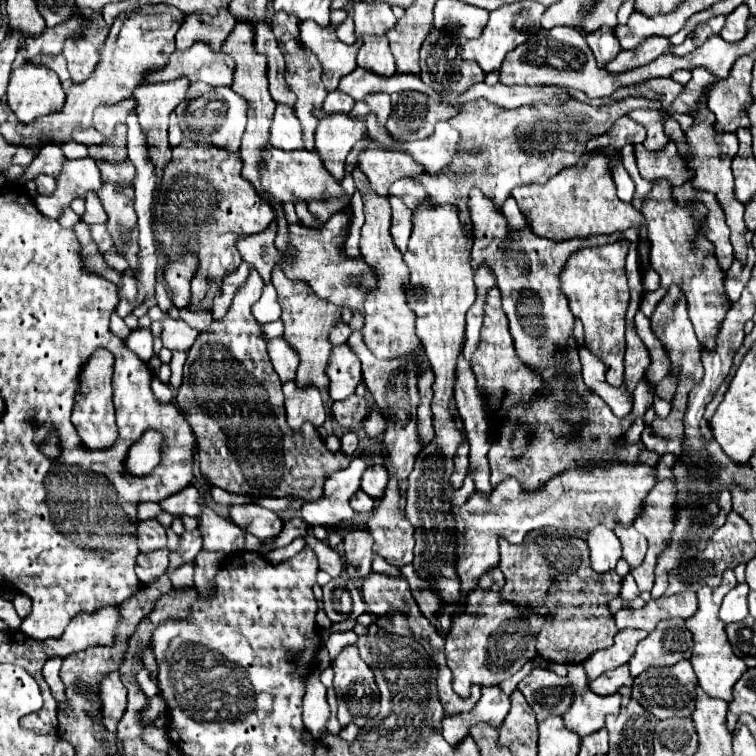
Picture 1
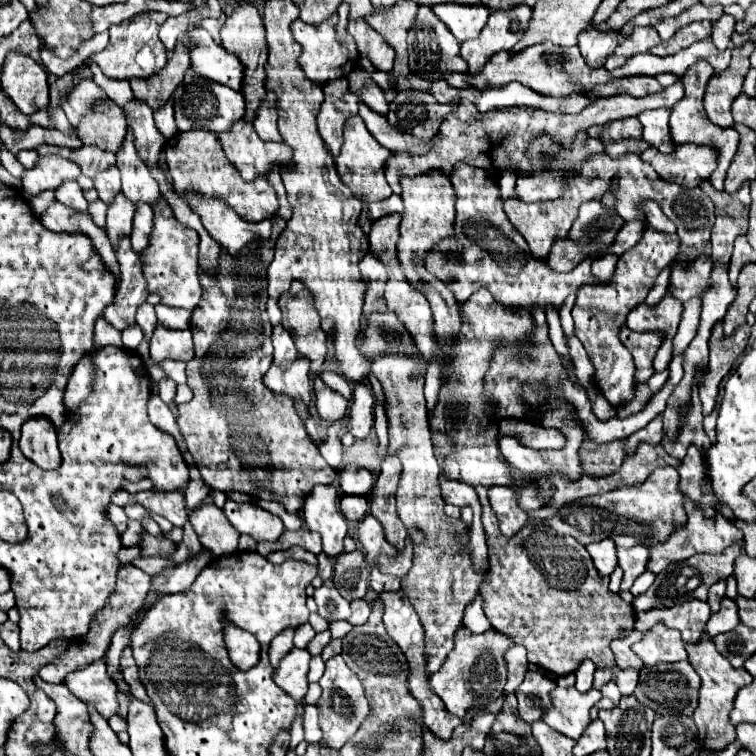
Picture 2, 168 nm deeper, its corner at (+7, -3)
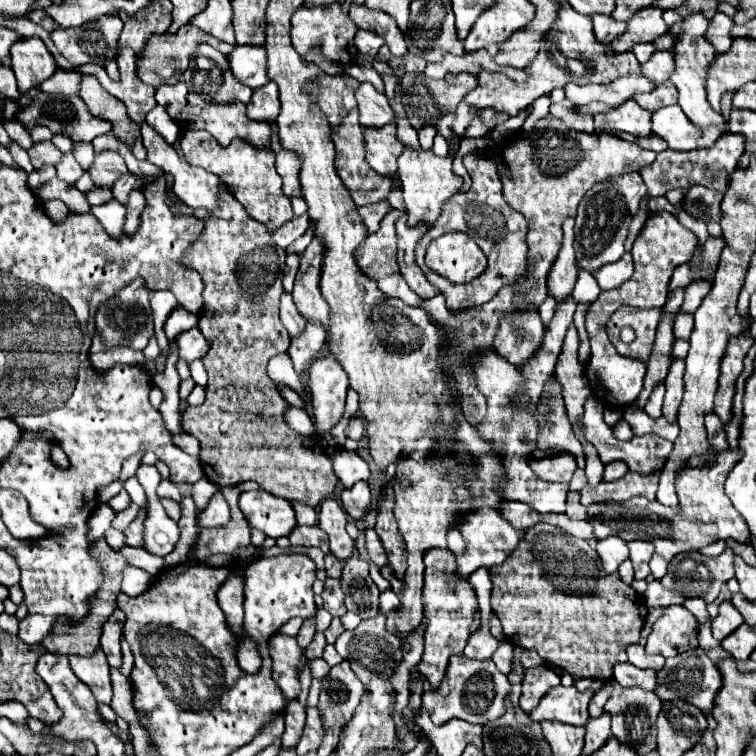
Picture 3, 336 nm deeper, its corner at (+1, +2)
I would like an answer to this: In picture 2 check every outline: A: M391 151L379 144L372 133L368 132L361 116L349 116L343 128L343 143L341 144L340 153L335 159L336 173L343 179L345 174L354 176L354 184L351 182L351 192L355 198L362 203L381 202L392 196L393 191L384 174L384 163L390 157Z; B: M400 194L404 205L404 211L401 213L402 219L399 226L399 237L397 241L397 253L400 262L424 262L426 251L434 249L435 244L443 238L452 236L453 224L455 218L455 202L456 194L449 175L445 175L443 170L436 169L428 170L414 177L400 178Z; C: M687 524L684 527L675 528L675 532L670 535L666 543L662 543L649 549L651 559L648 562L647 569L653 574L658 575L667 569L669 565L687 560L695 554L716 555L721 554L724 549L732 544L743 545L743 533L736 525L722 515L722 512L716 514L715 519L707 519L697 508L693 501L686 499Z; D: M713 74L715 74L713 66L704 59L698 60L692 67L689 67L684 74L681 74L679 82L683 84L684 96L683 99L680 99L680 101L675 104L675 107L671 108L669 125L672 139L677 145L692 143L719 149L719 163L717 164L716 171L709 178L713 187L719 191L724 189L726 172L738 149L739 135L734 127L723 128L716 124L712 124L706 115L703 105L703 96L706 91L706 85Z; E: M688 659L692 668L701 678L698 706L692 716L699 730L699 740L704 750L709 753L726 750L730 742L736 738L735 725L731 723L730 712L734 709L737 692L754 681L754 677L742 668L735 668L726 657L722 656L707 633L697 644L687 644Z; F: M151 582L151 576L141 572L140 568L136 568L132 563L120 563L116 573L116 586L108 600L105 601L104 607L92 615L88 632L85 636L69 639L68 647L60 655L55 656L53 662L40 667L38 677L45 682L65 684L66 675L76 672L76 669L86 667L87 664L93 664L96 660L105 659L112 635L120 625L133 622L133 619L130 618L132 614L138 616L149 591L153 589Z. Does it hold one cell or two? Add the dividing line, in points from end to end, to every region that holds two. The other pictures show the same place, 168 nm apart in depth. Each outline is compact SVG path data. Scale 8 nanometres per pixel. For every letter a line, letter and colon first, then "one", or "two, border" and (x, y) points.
A: one
B: one
C: one
D: one
E: one
F: one

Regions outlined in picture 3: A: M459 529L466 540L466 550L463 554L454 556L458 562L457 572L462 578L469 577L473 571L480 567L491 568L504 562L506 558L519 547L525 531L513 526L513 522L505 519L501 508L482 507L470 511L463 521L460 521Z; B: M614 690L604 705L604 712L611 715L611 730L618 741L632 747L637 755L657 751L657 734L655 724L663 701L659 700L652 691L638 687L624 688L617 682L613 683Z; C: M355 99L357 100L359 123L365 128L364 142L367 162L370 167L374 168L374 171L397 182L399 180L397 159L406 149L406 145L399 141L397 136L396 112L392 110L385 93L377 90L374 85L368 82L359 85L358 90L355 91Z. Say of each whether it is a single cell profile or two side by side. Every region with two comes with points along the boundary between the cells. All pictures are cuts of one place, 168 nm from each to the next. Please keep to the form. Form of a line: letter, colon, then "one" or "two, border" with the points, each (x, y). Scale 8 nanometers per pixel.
A: one
B: one
C: two, border (394, 122), (388, 122), (379, 127), (365, 128)

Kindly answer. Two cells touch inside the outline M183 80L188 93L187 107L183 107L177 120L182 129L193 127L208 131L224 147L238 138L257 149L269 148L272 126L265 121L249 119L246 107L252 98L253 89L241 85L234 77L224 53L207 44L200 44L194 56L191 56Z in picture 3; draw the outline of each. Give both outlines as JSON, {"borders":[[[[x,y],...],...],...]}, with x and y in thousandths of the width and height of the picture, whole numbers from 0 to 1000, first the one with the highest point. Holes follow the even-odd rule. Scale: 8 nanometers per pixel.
{"borders":[[[[265,58],[257,74],[253,74],[251,85],[242,98],[243,111],[247,112],[247,138],[259,142],[275,142],[279,138],[310,138],[320,136],[325,142],[329,139],[335,126],[335,118],[319,112],[304,95],[300,74],[292,67],[287,67],[280,61]]],[[[316,135],[310,138],[279,138],[269,143],[247,138],[247,142],[242,142],[234,163],[241,171],[255,168],[275,173],[296,194],[315,183],[324,189],[331,189],[340,197],[356,196],[357,183],[361,179],[361,171],[357,164],[345,159],[329,157],[325,140]]]]}

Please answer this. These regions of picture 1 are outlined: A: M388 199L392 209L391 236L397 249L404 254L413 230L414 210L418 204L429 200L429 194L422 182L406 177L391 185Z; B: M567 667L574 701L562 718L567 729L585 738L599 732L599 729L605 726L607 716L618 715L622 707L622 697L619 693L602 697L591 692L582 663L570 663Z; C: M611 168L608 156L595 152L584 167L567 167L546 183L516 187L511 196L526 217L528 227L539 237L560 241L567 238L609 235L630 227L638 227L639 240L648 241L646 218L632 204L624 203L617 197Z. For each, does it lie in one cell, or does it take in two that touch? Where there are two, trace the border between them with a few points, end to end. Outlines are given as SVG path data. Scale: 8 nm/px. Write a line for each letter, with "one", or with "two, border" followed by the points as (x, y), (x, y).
A: two, border (390, 196), (398, 196), (413, 210)
B: one
C: one

